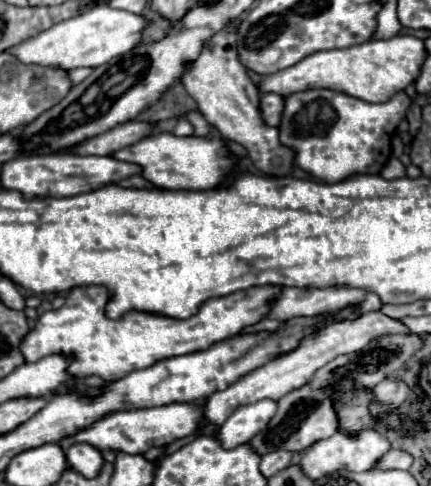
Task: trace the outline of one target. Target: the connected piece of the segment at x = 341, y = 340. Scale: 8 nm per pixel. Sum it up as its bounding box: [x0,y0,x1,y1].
[200,311,406,435]

